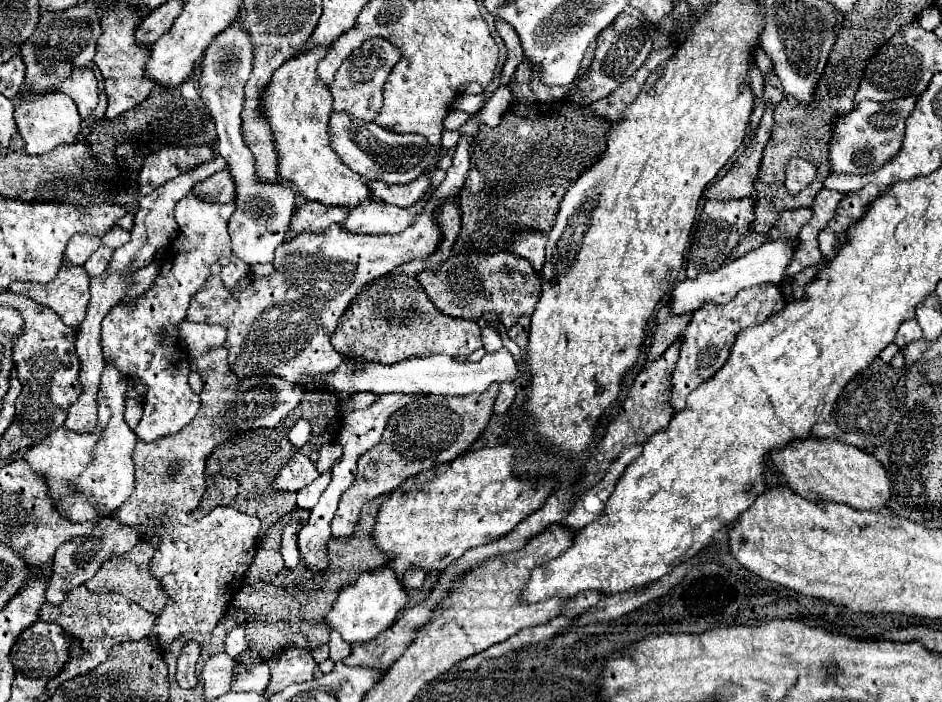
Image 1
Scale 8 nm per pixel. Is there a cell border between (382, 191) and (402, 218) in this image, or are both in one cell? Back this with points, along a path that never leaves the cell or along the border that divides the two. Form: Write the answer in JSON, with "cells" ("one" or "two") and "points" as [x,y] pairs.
{"cells":"two","points":[[372,199],[384,201],[397,207],[412,207],[418,200],[424,198],[425,193],[429,190],[430,177],[428,172]]}

